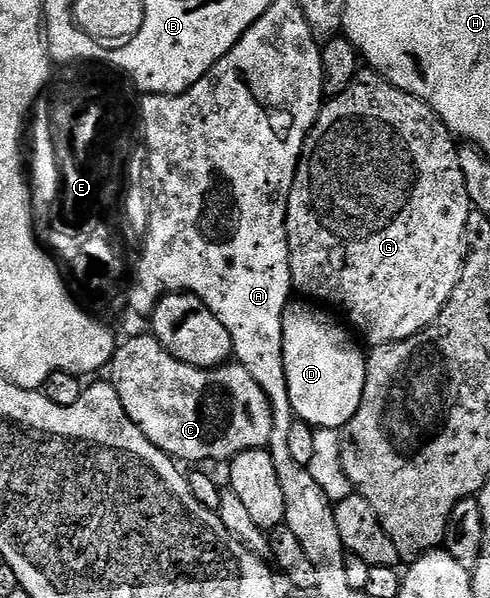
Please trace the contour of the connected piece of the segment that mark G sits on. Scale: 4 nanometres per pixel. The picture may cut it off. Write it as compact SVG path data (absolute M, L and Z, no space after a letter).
M360 71L355 81L344 92L330 97L319 109L319 117L303 144L303 153L295 171L287 203L291 287L308 301L318 302L320 305L328 304L323 305L328 309L336 308L331 310L338 313L356 333L359 331L368 340L368 345L396 344L413 338L413 334L424 332L439 317L461 278L465 255L465 226L472 210L469 190L465 190L465 174L461 174L457 140L451 135L445 122L441 122L441 118L424 100L418 100L413 94L405 94L405 90L397 90L397 86L384 80L378 72Z

